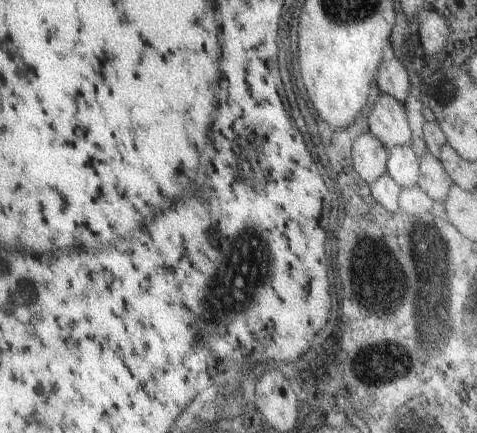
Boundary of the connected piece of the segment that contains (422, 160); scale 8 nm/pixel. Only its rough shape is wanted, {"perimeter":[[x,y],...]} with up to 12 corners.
{"perimeter":[[419,158],[416,188],[442,202],[451,184],[438,158]]}

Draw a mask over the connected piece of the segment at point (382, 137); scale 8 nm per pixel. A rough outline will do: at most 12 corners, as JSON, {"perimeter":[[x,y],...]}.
{"perimeter":[[381,92],[367,128],[387,150],[410,142],[404,107]]}

